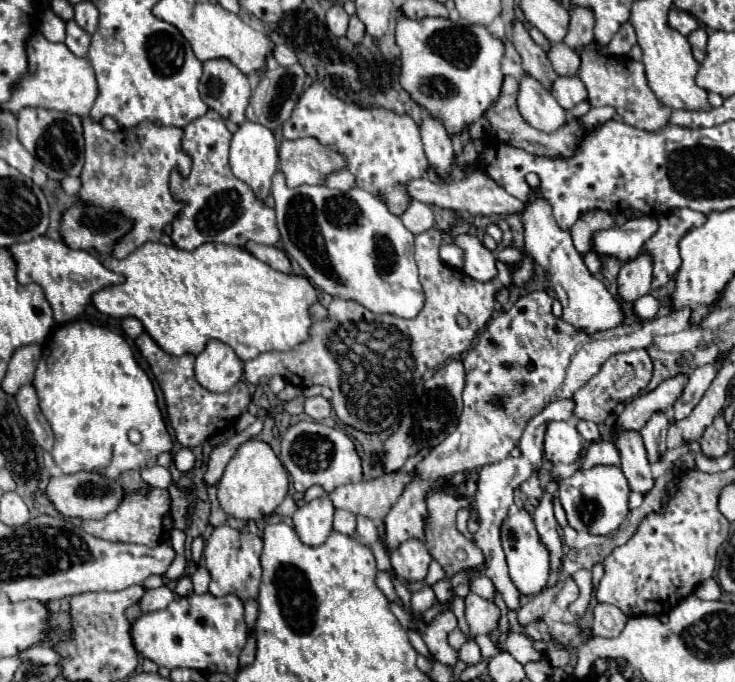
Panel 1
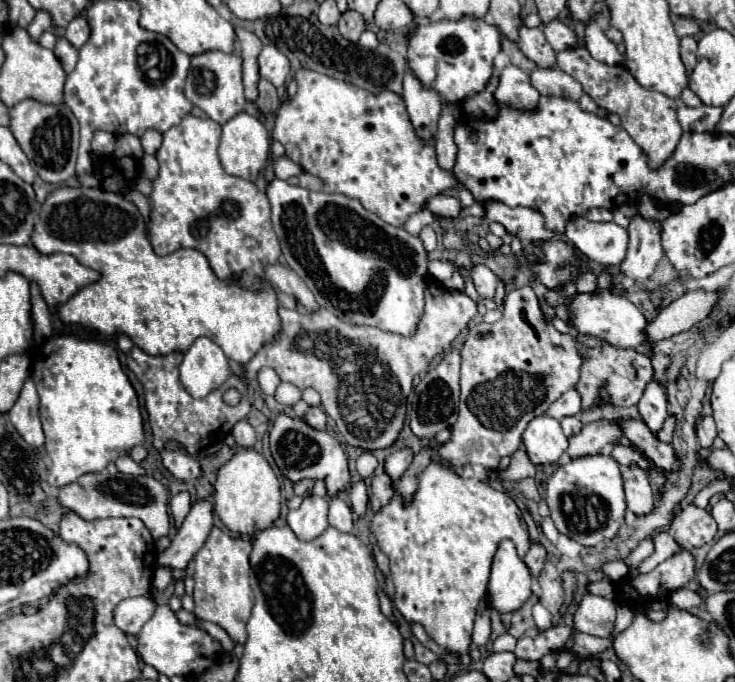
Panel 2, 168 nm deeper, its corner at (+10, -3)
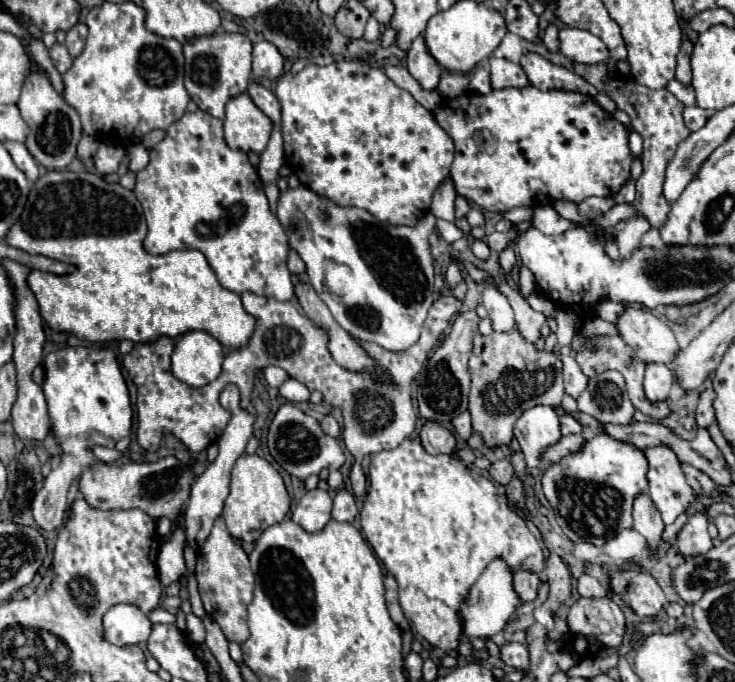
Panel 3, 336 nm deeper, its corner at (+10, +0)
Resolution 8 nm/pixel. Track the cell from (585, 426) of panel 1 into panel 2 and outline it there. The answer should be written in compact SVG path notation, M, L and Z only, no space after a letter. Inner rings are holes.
M570 416L570 418L562 418L562 420L560 420L560 424L562 424L562 430L564 430L564 434L566 434L566 436L578 434L578 430L582 430L582 422L580 422L580 420L576 420L574 416Z

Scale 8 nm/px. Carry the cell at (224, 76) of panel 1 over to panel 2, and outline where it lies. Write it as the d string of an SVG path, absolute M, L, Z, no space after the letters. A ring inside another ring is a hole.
M208 50L208 52L192 56L184 94L194 106L202 108L206 112L206 116L218 124L226 124L230 118L240 114L246 106L244 88L242 88L242 56L240 56L240 52L234 50L234 52L226 54L220 50Z

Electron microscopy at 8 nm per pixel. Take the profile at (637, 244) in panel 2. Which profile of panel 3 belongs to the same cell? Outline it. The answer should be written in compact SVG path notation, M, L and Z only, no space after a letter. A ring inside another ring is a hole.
M572 63L574 73L584 77L590 85L598 89L598 93L608 95L618 109L628 113L630 117L630 129L640 133L644 141L644 151L642 151L642 165L644 173L636 181L636 199L632 203L634 211L638 217L644 217L652 229L662 229L666 215L670 211L670 205L666 203L662 195L662 183L666 179L666 167L670 159L674 157L674 151L678 145L690 135L690 129L682 121L682 109L684 105L666 89L648 89L644 85L638 85L630 75L622 75L618 71L610 73L606 63L594 63L594 65L584 65L584 63Z

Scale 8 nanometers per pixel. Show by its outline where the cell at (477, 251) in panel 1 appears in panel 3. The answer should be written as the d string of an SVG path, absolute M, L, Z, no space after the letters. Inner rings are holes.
M494 285L484 287L482 305L486 307L488 317L492 319L494 331L510 331L510 329L514 329L514 311L512 311L508 299Z

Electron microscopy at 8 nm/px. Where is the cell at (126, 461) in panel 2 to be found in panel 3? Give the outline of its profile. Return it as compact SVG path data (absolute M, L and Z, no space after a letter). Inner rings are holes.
M96 447L94 449L94 455L96 455L98 461L108 463L108 465L114 465L116 461L122 459L122 453L118 449L108 449L108 447Z

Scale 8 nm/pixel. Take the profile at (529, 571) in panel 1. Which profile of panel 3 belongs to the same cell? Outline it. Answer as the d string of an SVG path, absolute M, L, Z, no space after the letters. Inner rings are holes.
M496 557L486 567L486 571L480 575L480 579L470 589L470 597L462 605L462 611L460 611L462 625L464 625L464 635L488 639L488 637L492 637L492 635L496 635L498 631L504 629L506 621L510 619L510 615L520 605L520 595L516 593L512 579L514 579L514 573L502 557Z

